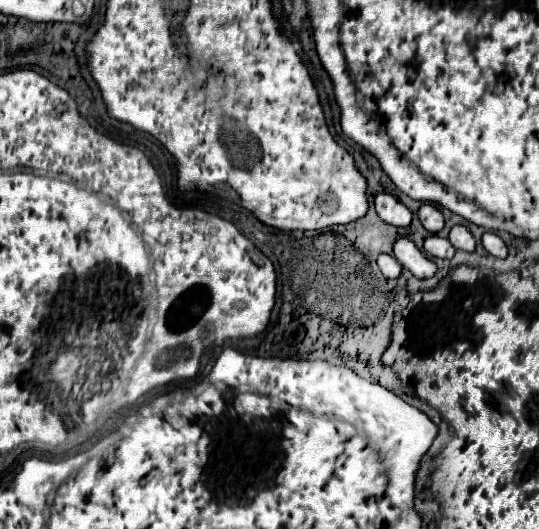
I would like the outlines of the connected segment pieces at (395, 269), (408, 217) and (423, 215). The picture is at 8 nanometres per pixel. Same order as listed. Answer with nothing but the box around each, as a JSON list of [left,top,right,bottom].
[[378,254,402,278],[374,194,412,228],[418,204,444,234]]

